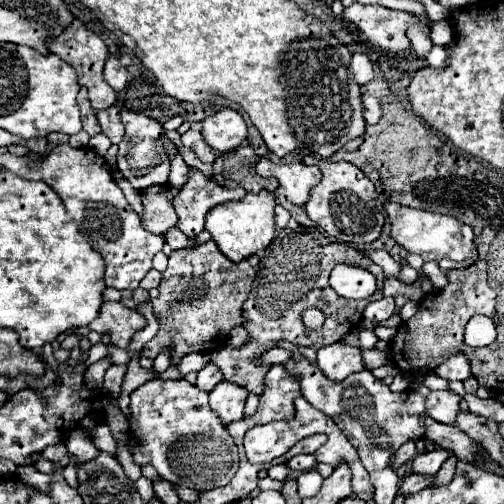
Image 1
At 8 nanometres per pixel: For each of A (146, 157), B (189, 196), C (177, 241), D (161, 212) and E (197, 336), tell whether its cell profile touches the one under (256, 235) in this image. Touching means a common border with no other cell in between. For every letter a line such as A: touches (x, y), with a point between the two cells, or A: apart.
A: apart
B: touches (219, 204)
C: apart
D: apart
E: touches (225, 255)

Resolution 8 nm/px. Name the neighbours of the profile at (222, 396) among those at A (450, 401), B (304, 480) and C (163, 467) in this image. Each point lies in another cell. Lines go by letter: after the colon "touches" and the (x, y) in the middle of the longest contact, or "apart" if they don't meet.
A: apart
B: apart
C: touches (214, 412)

